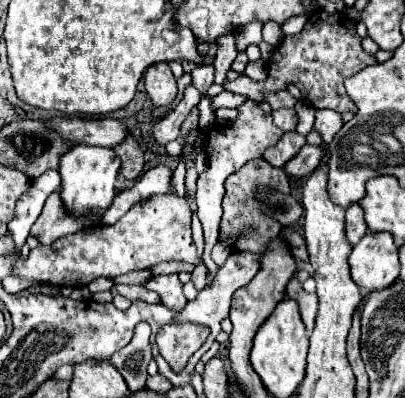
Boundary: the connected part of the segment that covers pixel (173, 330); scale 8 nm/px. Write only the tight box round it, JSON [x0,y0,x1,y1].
[157,324,207,372]

